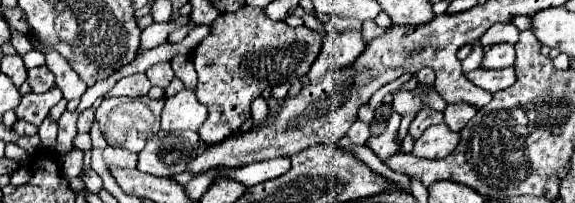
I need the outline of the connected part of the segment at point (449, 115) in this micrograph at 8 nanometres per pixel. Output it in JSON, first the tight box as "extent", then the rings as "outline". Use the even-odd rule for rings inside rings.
{"extent":[444,102,476,132],"outline":[[[464,102],[458,104],[450,104],[444,110],[444,124],[452,130],[452,132],[460,132],[464,128],[464,124],[476,114],[476,108]]]}

